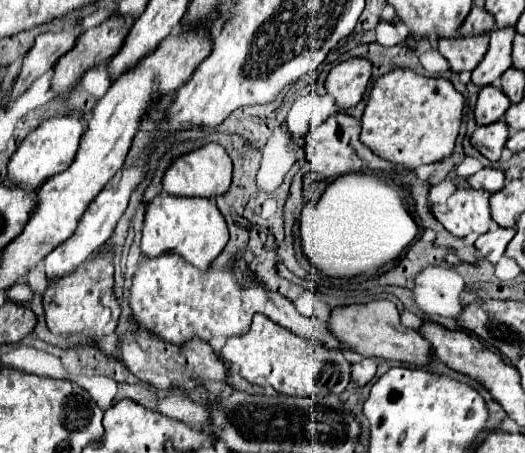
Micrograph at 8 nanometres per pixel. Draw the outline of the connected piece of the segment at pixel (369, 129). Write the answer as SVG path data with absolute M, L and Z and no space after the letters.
M392 70L380 76L372 86L372 92L368 96L362 114L360 142L368 146L376 156L392 164L402 164L410 170L422 164L434 164L452 154L454 142L458 138L458 128L462 122L462 110L464 110L464 96L454 90L452 82L444 78L426 78L412 70Z

